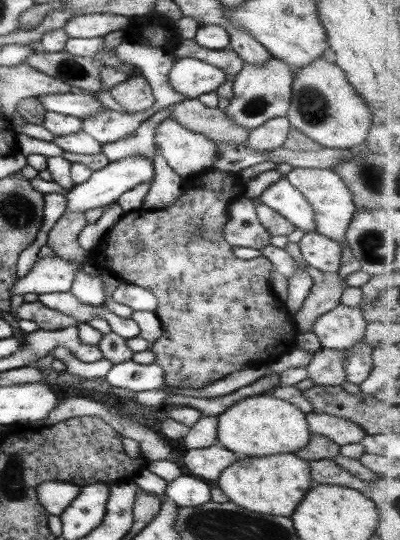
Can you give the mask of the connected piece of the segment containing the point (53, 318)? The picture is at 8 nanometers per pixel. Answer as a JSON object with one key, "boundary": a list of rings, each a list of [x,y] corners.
{"boundary":[[[23,301],[22,305],[18,306],[17,319],[33,321],[37,325],[38,330],[46,331],[54,331],[76,325],[75,319],[72,319],[69,315],[50,309],[38,301]]]}

